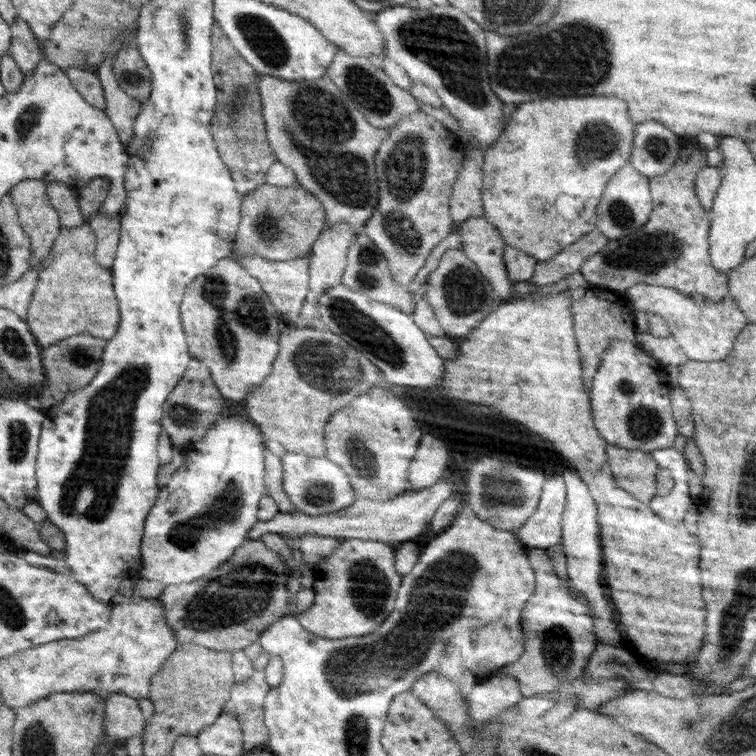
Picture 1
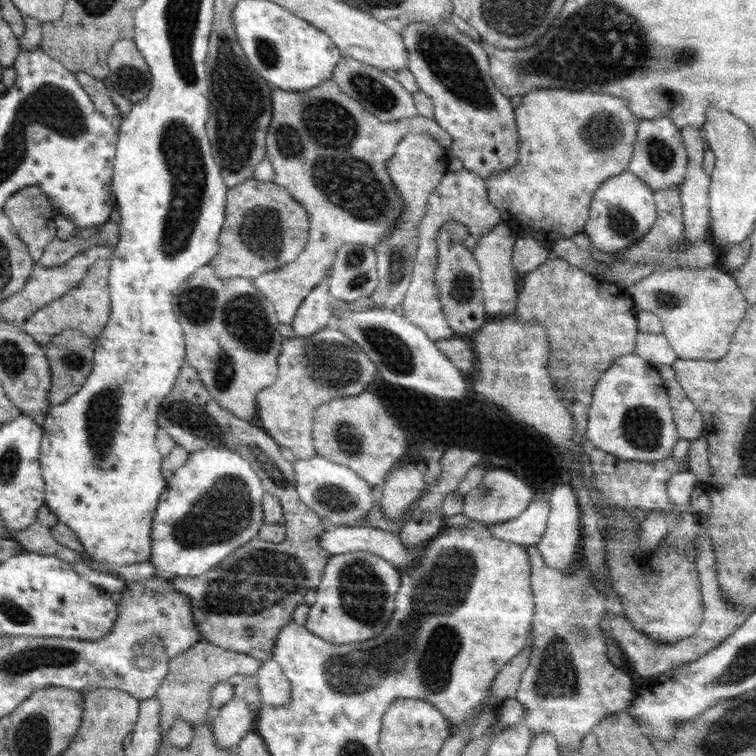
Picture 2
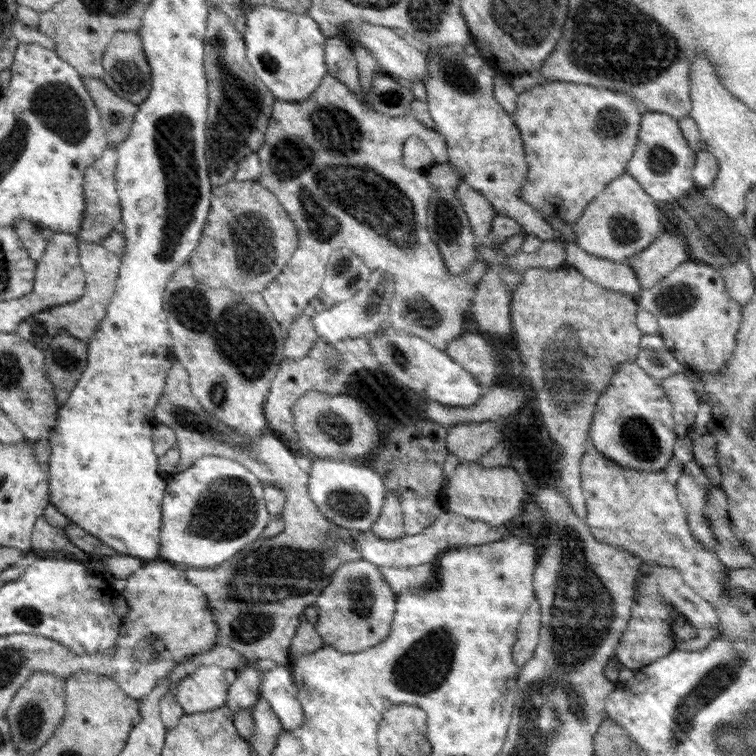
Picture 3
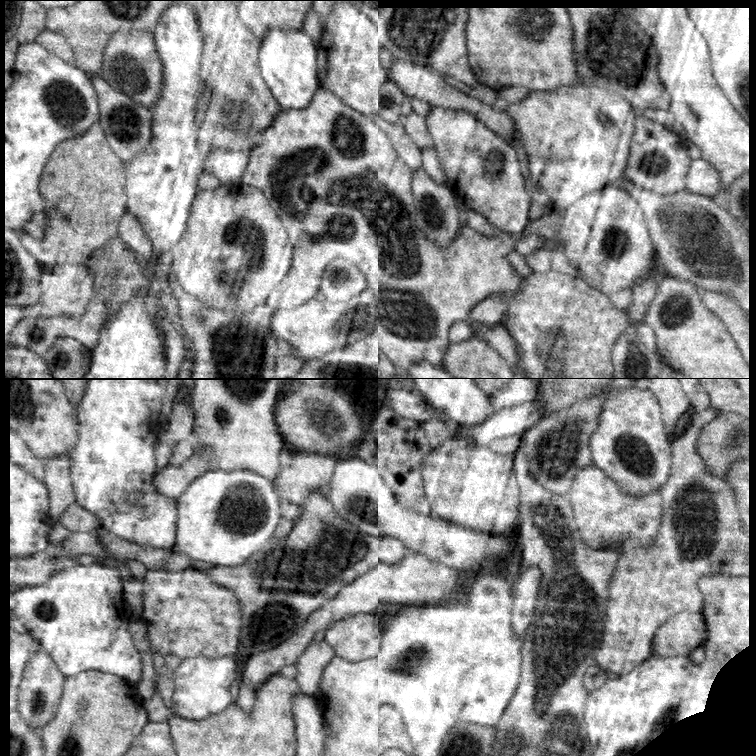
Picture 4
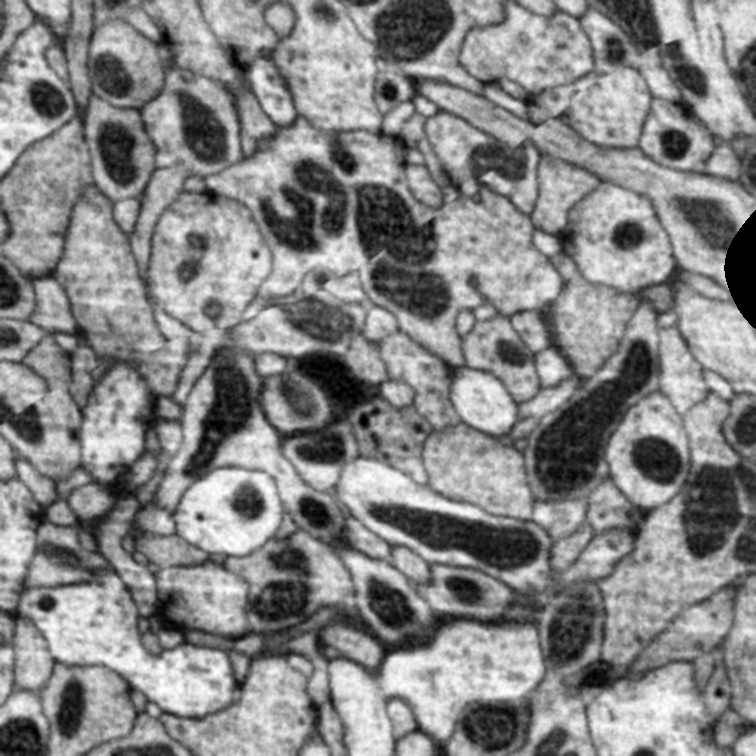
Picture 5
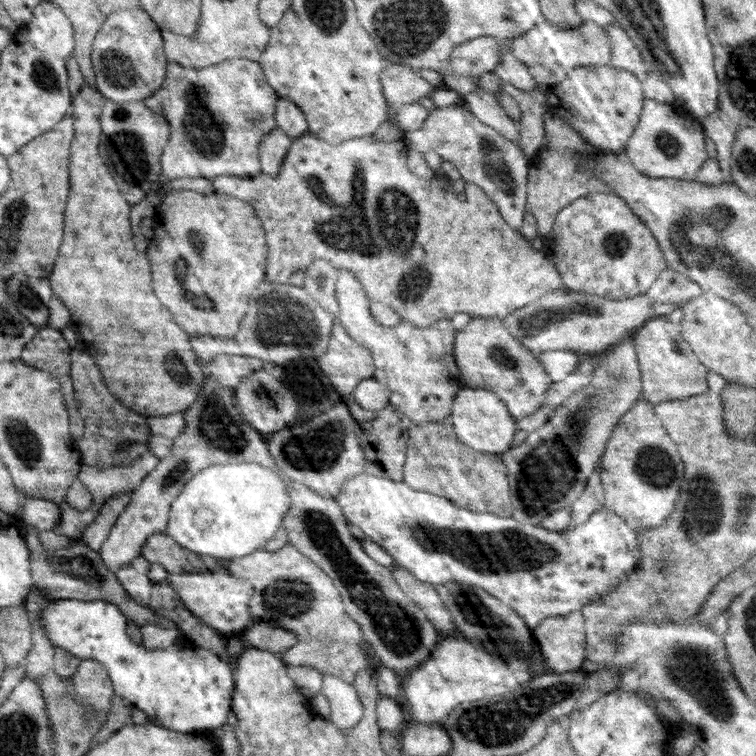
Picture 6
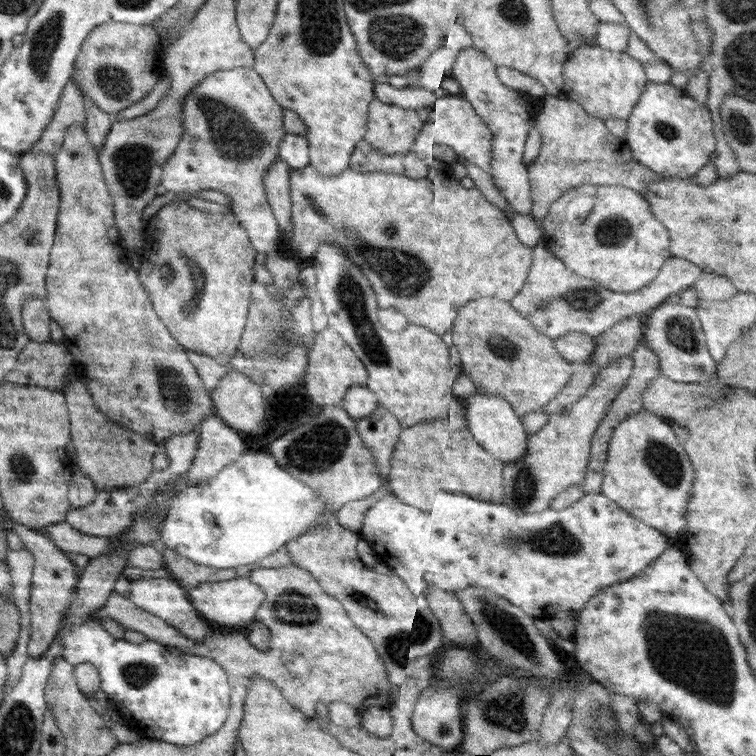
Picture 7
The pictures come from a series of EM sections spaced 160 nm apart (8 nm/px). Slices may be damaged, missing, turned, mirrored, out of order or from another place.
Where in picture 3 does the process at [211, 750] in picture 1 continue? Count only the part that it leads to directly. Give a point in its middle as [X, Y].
[244, 693]

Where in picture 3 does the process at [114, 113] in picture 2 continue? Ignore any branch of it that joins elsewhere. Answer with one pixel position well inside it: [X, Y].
[117, 115]

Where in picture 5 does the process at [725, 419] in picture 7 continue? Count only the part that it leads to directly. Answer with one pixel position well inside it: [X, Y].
[728, 522]

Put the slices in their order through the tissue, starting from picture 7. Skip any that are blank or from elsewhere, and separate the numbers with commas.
7, 6, 5, 4, 3, 2, 1

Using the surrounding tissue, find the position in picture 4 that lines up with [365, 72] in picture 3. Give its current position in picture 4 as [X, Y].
[370, 73]

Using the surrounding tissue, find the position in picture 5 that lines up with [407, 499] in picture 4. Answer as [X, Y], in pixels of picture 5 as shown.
[423, 494]

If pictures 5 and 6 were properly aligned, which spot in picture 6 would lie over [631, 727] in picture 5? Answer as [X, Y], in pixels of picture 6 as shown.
[622, 732]

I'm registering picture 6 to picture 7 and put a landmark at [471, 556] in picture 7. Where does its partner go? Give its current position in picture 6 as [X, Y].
[470, 568]

